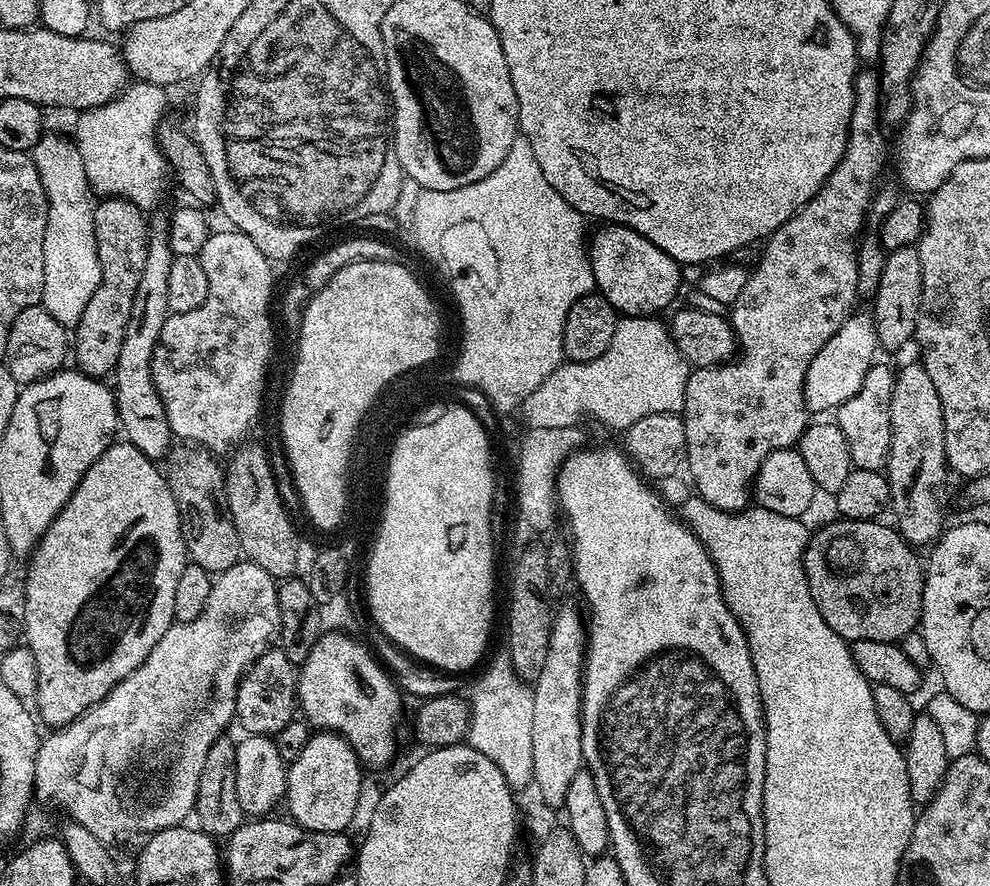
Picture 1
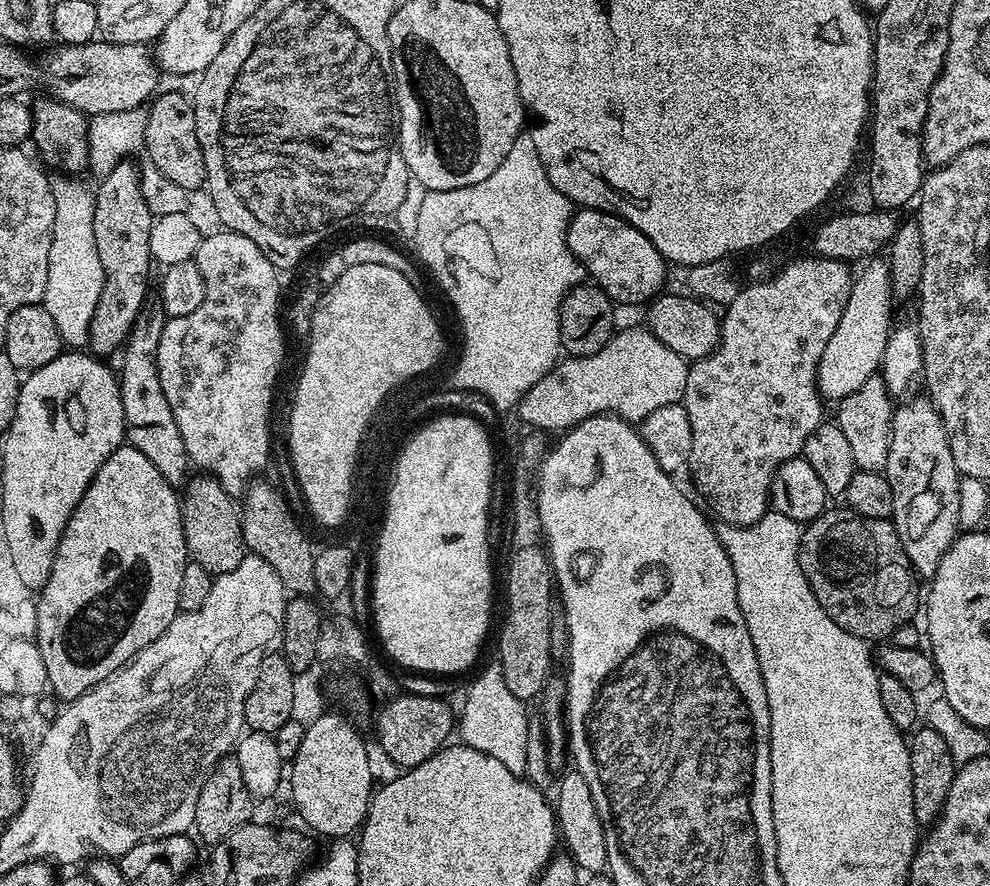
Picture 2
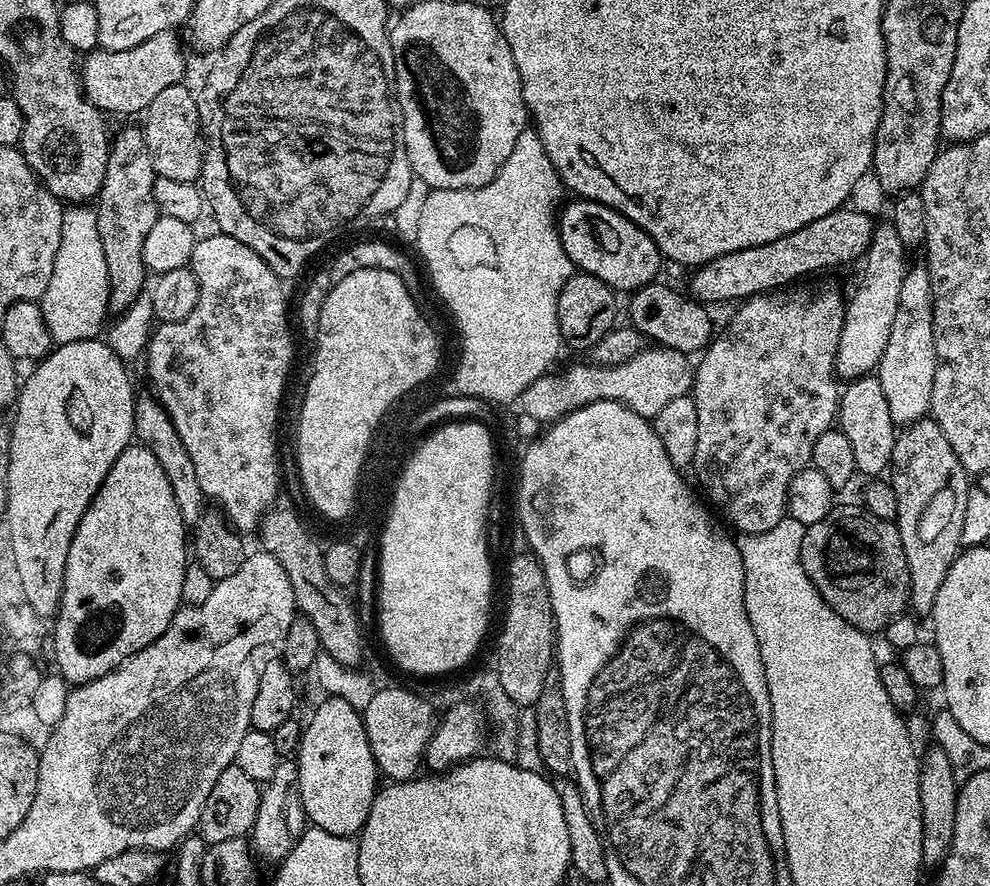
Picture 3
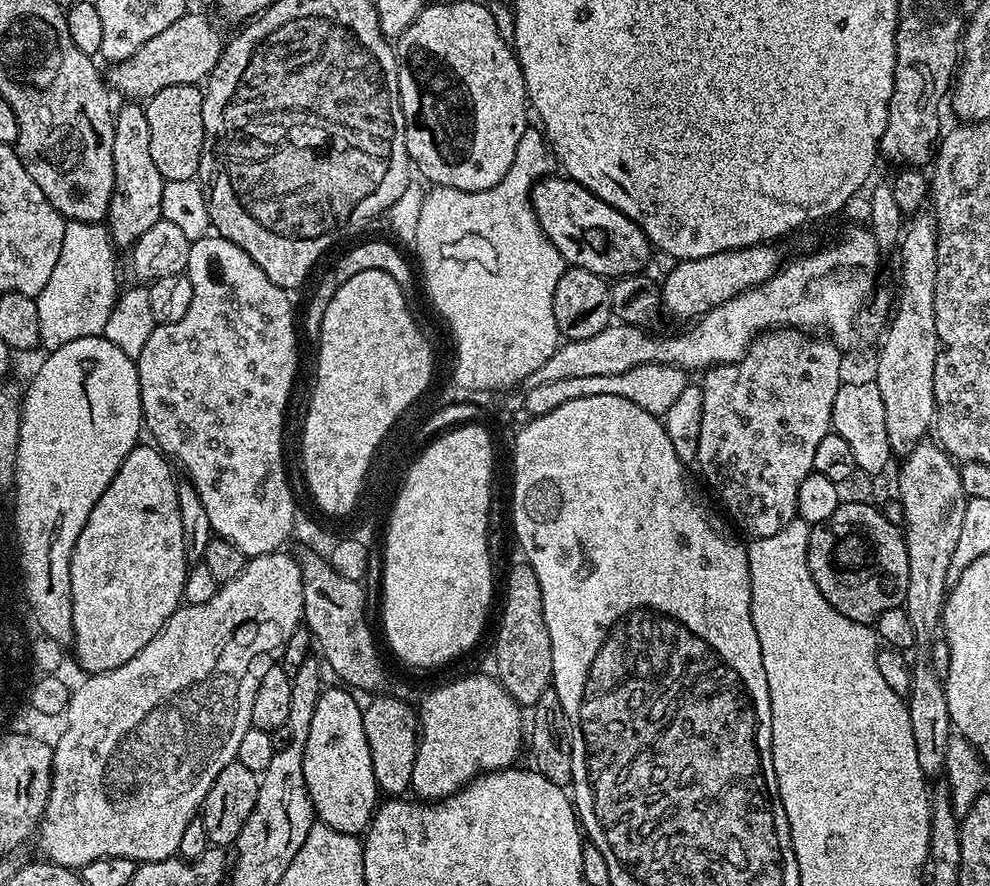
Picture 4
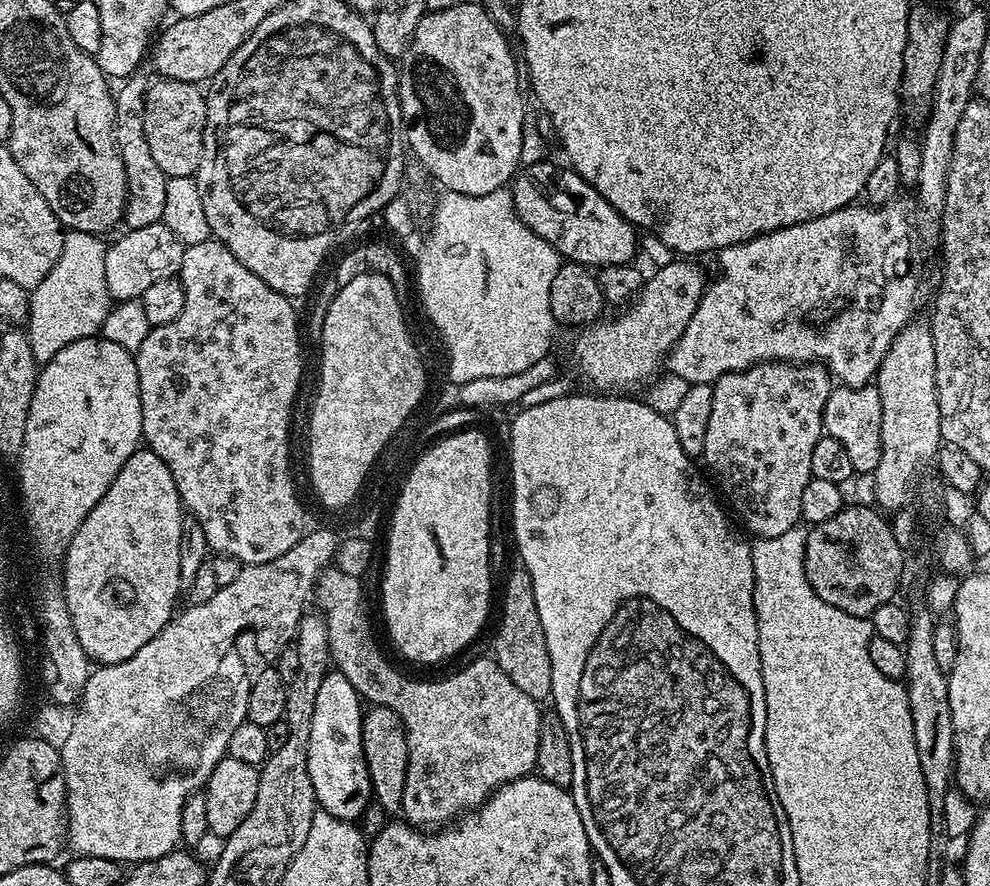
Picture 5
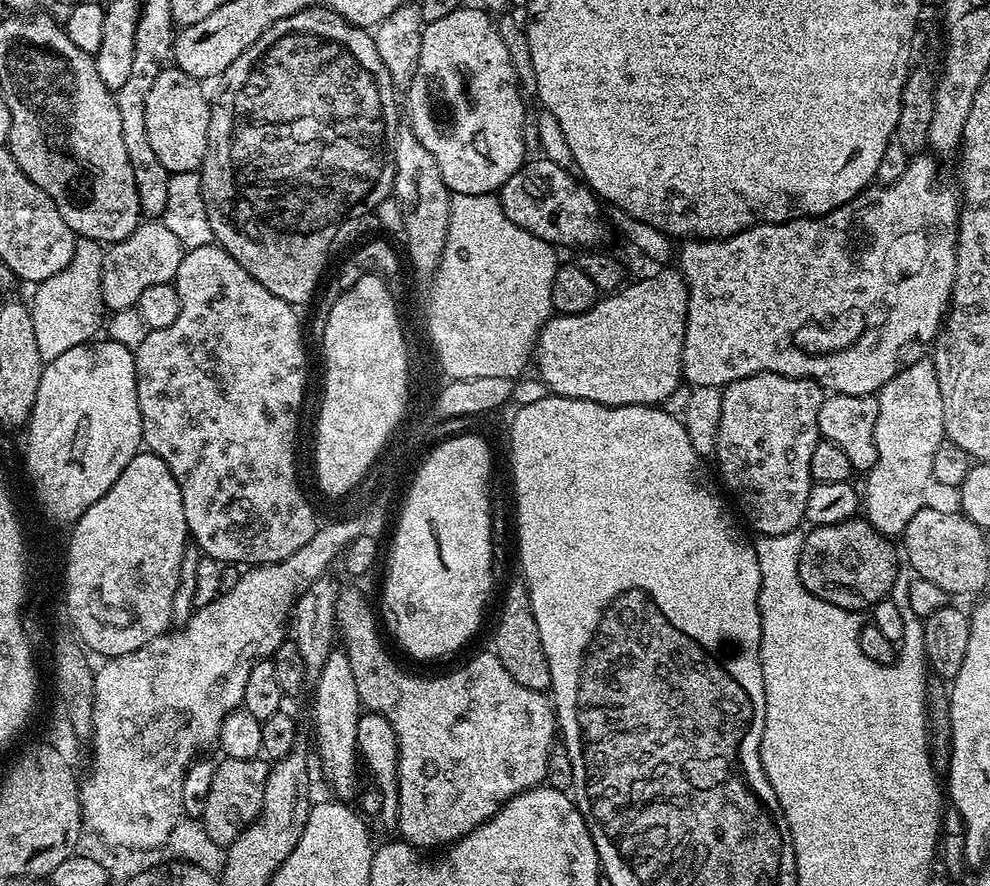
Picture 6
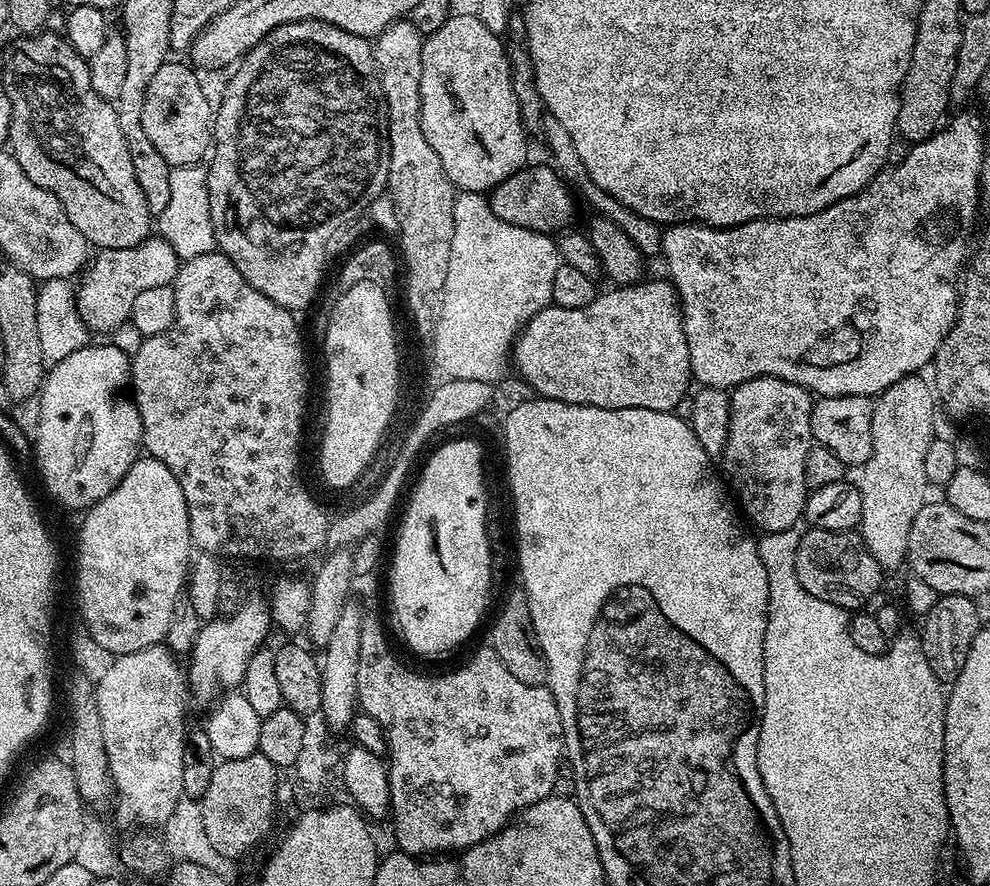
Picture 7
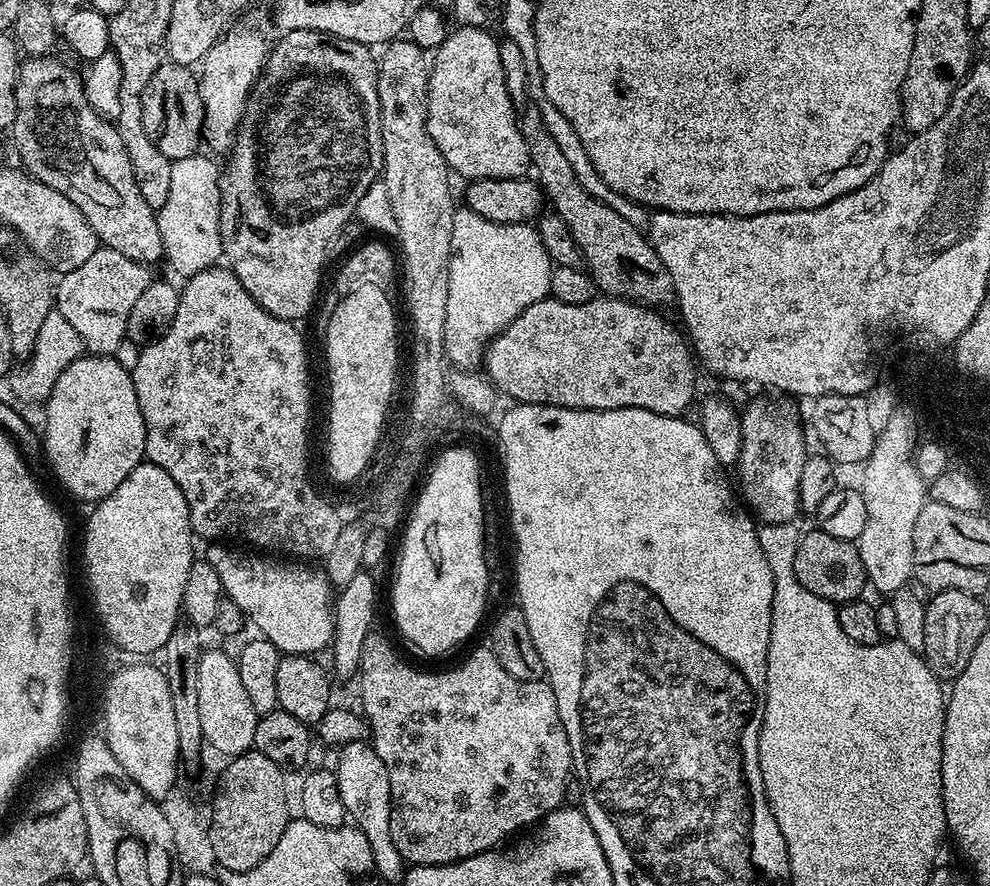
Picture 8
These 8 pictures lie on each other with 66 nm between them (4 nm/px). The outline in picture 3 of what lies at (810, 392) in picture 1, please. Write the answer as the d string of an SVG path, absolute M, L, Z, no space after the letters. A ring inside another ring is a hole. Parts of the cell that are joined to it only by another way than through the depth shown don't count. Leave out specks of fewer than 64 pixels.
M890 220L880 221L873 227L870 246L862 258L864 268L860 282L845 303L842 334L839 335L835 356L837 375L844 380L869 375L881 360L890 338L890 329L897 313L902 278L907 272L906 249Z

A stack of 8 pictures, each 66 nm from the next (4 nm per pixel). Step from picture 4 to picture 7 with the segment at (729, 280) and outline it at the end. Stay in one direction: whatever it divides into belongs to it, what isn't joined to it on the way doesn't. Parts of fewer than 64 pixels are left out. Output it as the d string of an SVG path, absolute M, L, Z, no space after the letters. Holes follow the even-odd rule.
M648 280L635 284L609 287L609 292L601 291L590 302L590 306L582 306L578 310L549 306L543 308L530 322L520 331L516 343L510 353L514 361L515 371L521 380L525 380L532 387L537 397L545 400L557 400L567 404L581 404L582 406L594 406L595 408L641 408L642 410L658 410L670 412L679 409L679 404L689 395L688 384L693 383L692 371L690 370L690 350L684 333L684 314L680 302L680 294L677 285L664 280Z

